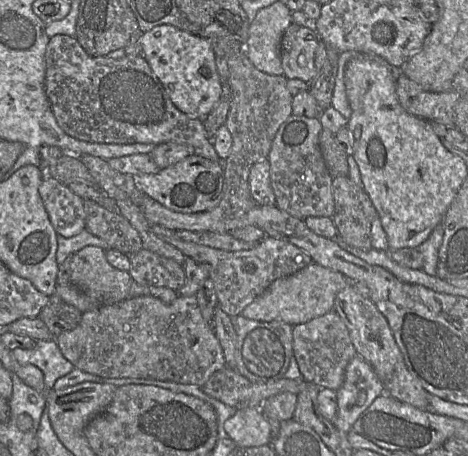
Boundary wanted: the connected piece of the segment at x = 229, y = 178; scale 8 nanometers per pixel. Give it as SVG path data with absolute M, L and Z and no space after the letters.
M232 36L209 41L215 55L224 58L229 66L229 78L224 85L231 91L226 127L232 137L232 147L228 157L221 160L224 170L221 200L213 209L196 213L171 210L141 191L133 194L132 202L139 207L150 224L172 230L229 233L237 228L253 226L253 207L257 203L250 194L248 182L250 169L259 160L268 158L279 127L293 115L293 96L286 86L285 75L270 75L258 70L246 53L239 50L240 44Z

